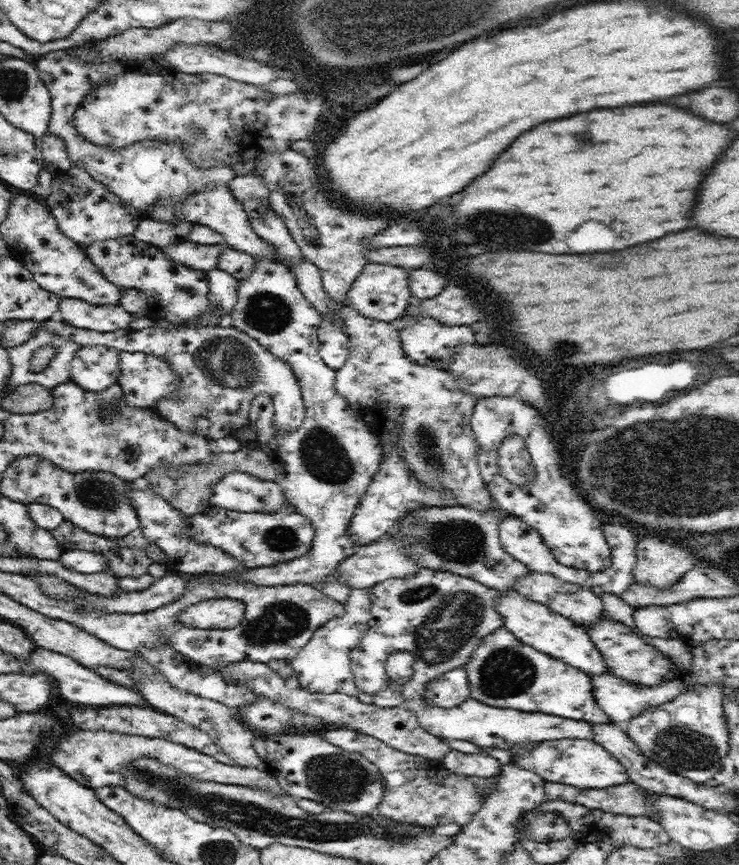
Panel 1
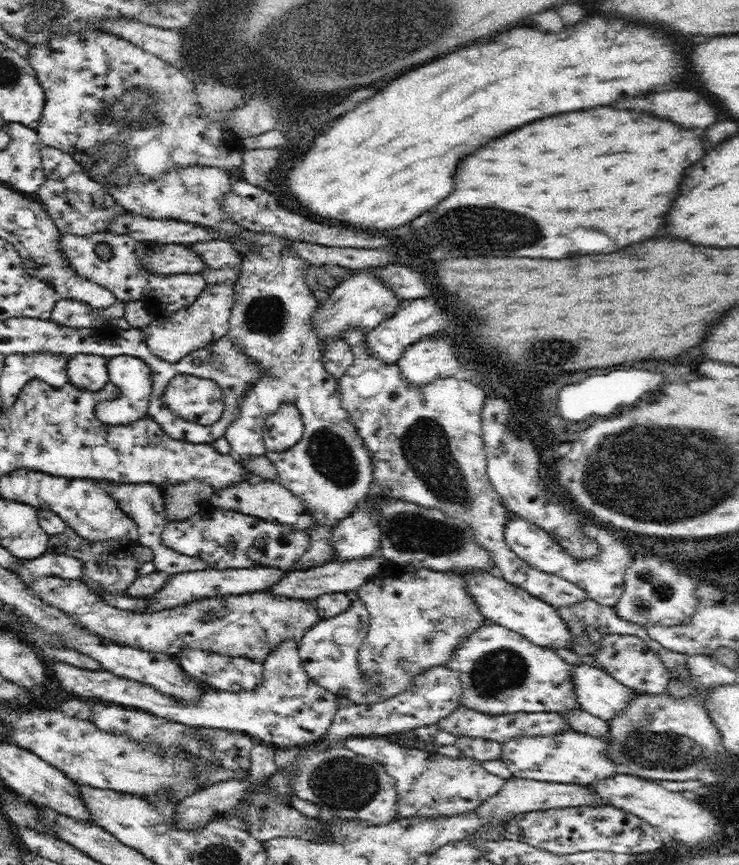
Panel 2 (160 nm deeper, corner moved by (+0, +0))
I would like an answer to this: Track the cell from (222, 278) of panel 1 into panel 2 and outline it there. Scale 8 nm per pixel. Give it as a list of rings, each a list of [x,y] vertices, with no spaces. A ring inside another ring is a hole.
[[[211,281],[188,308],[177,313],[152,312],[151,319],[143,326],[150,350],[168,362],[178,362],[190,350],[228,332],[234,303],[235,292],[232,281]]]

